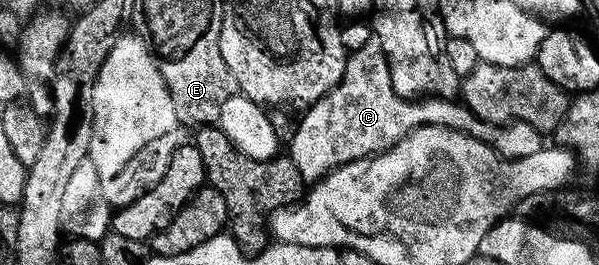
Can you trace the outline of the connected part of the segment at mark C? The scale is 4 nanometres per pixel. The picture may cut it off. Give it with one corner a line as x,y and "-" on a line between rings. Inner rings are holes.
371,36
359,50
350,50
346,59
346,67
342,78
333,86
323,98
309,107
310,110
298,122
298,131
290,142
288,156
296,164
307,183
314,184
326,177
331,170
339,166
346,166
350,162
357,162
359,158
369,158
382,153
382,134
403,134
421,125
441,125
450,129
459,130
478,141
489,144
501,157
509,160
523,158
542,149
541,133
534,126
526,122
512,122
495,124
484,122
459,101
438,98
442,96
428,96
422,102
405,102
403,95
395,90
390,79
390,69
386,57
377,38

